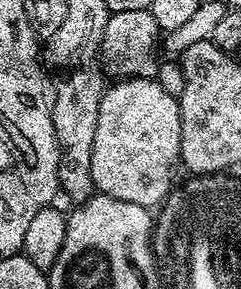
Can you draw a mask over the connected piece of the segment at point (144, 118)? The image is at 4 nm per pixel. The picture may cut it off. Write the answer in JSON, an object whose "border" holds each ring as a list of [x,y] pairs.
{"border":[[[123,78],[116,86],[108,85],[103,92],[101,108],[97,112],[97,132],[93,136],[91,175],[96,191],[129,204],[141,204],[155,208],[173,189],[171,177],[175,165],[180,165],[179,141],[181,140],[181,116],[179,99],[165,92],[155,78]]]}

